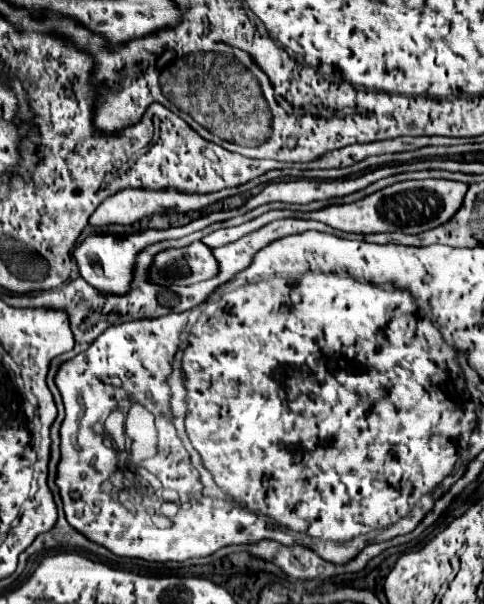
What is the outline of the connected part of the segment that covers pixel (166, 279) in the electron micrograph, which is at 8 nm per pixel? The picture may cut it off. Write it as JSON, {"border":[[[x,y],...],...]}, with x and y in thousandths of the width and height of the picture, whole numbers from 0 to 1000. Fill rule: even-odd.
{"border":[[[411,399],[324,419],[308,442],[308,465],[333,475],[399,472],[440,455],[448,455],[448,432],[436,412]]]}

